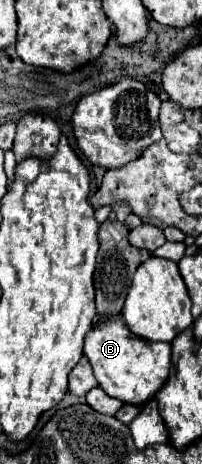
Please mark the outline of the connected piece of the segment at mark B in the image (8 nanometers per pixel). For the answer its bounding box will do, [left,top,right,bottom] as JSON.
[84,314,170,404]

